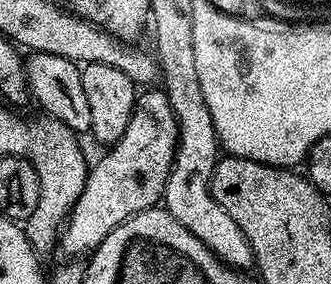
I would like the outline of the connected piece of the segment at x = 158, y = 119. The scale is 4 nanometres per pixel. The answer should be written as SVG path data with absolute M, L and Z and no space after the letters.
M149 88L138 93L137 103L133 106L131 120L127 120L127 128L123 136L119 136L119 140L112 143L106 150L109 151L97 163L95 161L92 163L83 192L73 206L59 235L60 245L65 245L73 254L88 255L97 249L98 244L116 226L123 224L139 212L154 209L164 199L167 176L171 172L171 164L177 151L177 117L164 89Z

